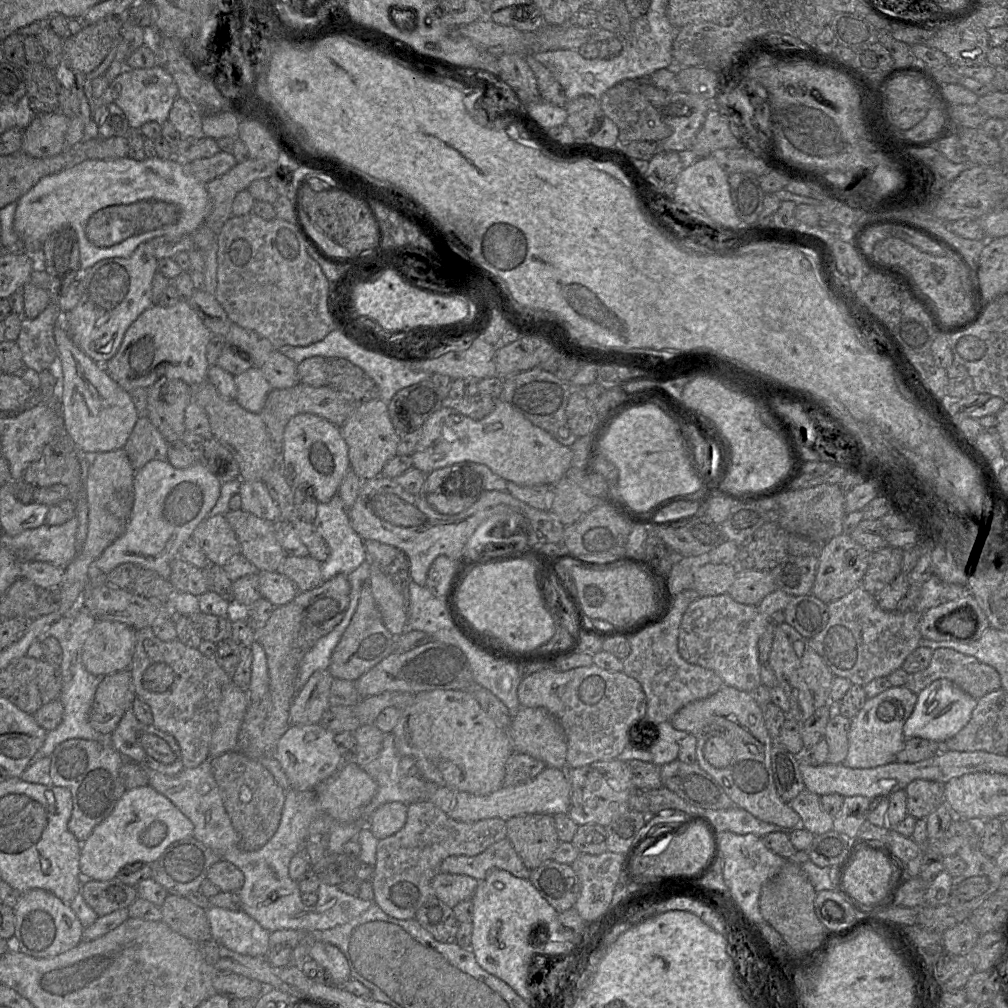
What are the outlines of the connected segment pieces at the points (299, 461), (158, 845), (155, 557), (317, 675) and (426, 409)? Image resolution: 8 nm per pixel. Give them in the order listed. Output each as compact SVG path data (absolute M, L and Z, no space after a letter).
M310 413L298 414L286 424L280 462L292 487L303 486L310 489L314 498L321 503L330 501L338 492L345 474L350 469L348 445L339 427L321 416Z
M146 785L127 789L108 817L82 843L80 873L83 879L107 881L127 864L151 864L173 843L193 835L194 826L168 798Z
M168 460L149 461L135 472L132 508L124 533L103 550L94 562L93 570L107 574L121 564L133 563L169 579L171 562L179 557L182 545L192 538L194 529L209 516L220 495L220 488L220 481L199 461L184 469L173 467Z
M328 669L317 670L307 683L300 687L289 711L291 725L318 724L331 706L329 701L333 676Z
M431 379L400 389L387 405L390 420L398 434L420 428L442 406L443 400Z

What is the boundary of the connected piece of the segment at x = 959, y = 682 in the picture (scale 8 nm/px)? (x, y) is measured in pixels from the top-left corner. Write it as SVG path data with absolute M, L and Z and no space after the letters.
M938 648L933 651L929 665L922 671L908 674L905 687L915 694L938 679L947 679L975 699L980 699L986 694L1001 688L998 672L991 666L978 661L973 656L967 656L950 648Z

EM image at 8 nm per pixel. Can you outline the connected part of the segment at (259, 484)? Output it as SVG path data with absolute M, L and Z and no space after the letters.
M240 480L238 494L244 511L269 521L280 519L280 510L262 480Z

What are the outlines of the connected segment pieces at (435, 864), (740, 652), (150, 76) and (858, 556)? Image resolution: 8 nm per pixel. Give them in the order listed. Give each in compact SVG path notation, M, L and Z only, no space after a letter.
M428 801L408 805L407 819L403 827L395 834L379 839L376 850L376 864L371 879L374 900L387 915L400 919L413 919L417 909L432 895L432 880L439 872L444 859L449 856L476 856L492 844L507 838L506 821L501 818L489 818L477 822L460 822L449 817L440 808Z
M728 593L698 597L682 617L678 651L685 661L716 673L724 685L751 693L762 684L759 642L769 624L757 606L736 602Z
M156 64L151 68L124 68L108 82L97 99L116 104L124 112L131 130L139 130L146 122L164 123L177 97L178 87L174 78L162 65Z
M840 534L821 546L812 594L830 604L861 585L870 563L871 552L855 542L849 534Z

